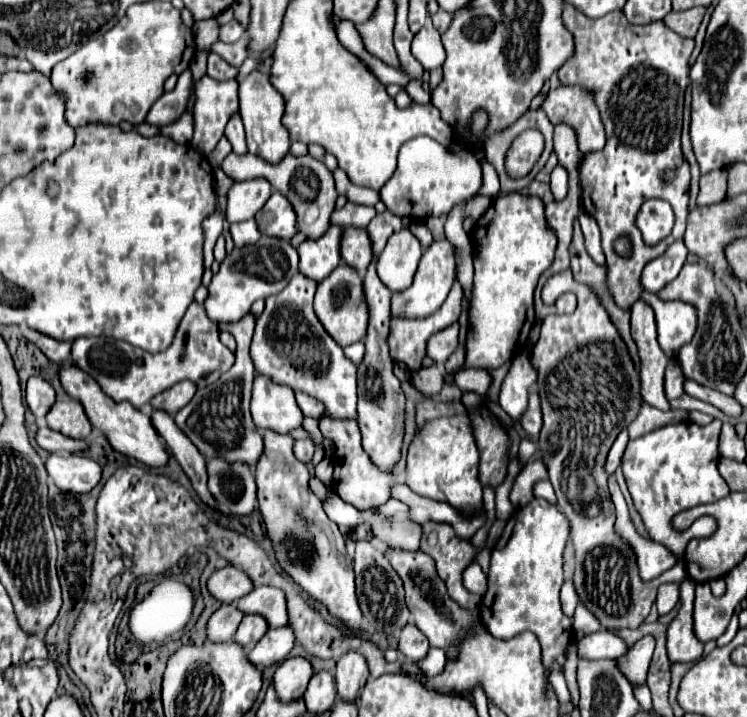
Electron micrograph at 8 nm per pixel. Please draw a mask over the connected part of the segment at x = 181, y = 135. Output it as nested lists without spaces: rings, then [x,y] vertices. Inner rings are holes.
[[[184,110],[184,114],[176,122],[160,126],[160,134],[168,136],[168,138],[180,142],[180,144],[189,143],[193,136],[192,114],[188,110]]]

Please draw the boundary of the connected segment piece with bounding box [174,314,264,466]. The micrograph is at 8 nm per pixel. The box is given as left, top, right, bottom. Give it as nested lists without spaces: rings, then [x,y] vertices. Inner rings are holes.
[[[252,314],[240,318],[238,322],[226,322],[218,324],[220,330],[228,330],[236,338],[236,362],[234,366],[220,376],[212,386],[202,388],[194,394],[194,398],[184,406],[176,416],[176,426],[194,442],[194,446],[200,450],[200,454],[210,458],[224,458],[230,464],[242,462],[248,466],[256,466],[262,452],[264,452],[264,440],[258,428],[252,424],[250,416],[250,398],[252,398],[252,384],[254,384],[254,368],[252,360],[248,356],[248,348],[254,336],[254,322],[256,318]]]

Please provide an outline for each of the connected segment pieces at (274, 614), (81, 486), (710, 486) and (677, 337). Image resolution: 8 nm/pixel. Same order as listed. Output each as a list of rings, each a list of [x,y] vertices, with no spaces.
[[[256,586],[250,594],[242,596],[236,602],[236,608],[242,614],[260,614],[266,618],[268,628],[282,628],[286,624],[284,612],[284,594],[272,586]]]
[[[50,454],[46,460],[46,470],[54,484],[64,492],[90,492],[100,480],[100,466],[80,454]]]
[[[712,420],[708,426],[698,426],[694,422],[668,424],[636,440],[630,440],[626,446],[622,472],[634,506],[642,516],[650,540],[664,544],[674,556],[684,554],[690,532],[676,532],[670,524],[670,518],[676,512],[702,504],[702,496],[730,494],[728,484],[718,472],[720,426],[720,420]]]
[[[644,292],[642,300],[646,300],[656,314],[656,326],[658,326],[658,342],[660,348],[672,358],[676,352],[688,344],[698,328],[696,308],[688,302],[680,300],[660,300],[658,294]]]

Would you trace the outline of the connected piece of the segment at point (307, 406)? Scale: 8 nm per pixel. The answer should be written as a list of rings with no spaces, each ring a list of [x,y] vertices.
[[[296,392],[296,402],[298,402],[298,408],[304,412],[304,416],[310,416],[310,418],[318,420],[324,414],[324,406],[318,404],[318,400],[308,396],[308,394]]]

